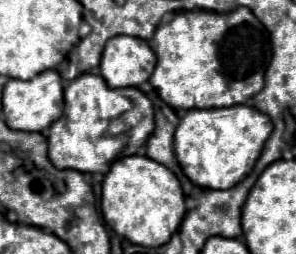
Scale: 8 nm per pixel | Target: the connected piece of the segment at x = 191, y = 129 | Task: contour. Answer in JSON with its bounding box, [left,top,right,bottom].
[175,107,271,189]

